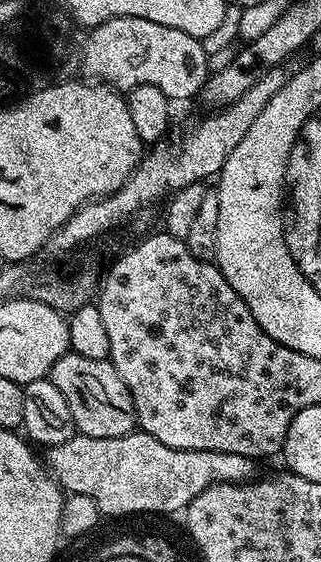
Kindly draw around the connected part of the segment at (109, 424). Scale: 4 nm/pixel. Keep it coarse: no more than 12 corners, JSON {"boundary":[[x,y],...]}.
{"boundary":[[68,352],[48,380],[81,436],[135,432],[132,395],[110,360]]}

